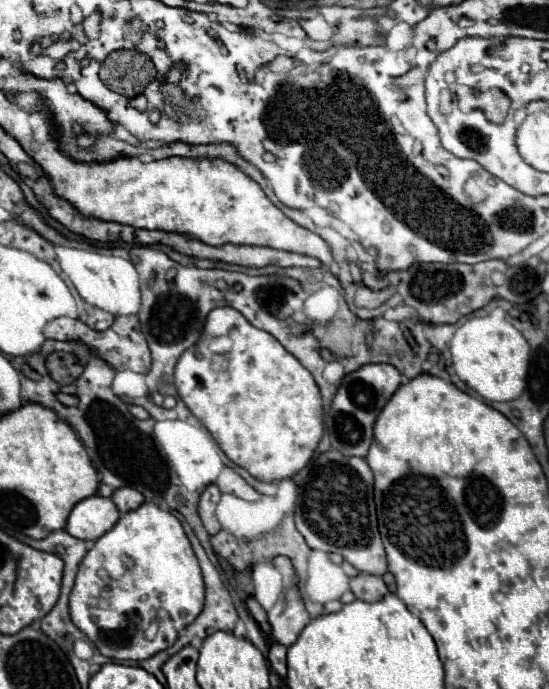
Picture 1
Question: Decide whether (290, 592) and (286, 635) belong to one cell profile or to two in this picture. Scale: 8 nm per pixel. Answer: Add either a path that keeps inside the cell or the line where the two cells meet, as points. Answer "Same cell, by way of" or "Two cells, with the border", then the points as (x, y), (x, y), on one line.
Same cell, by way of (293, 625)

